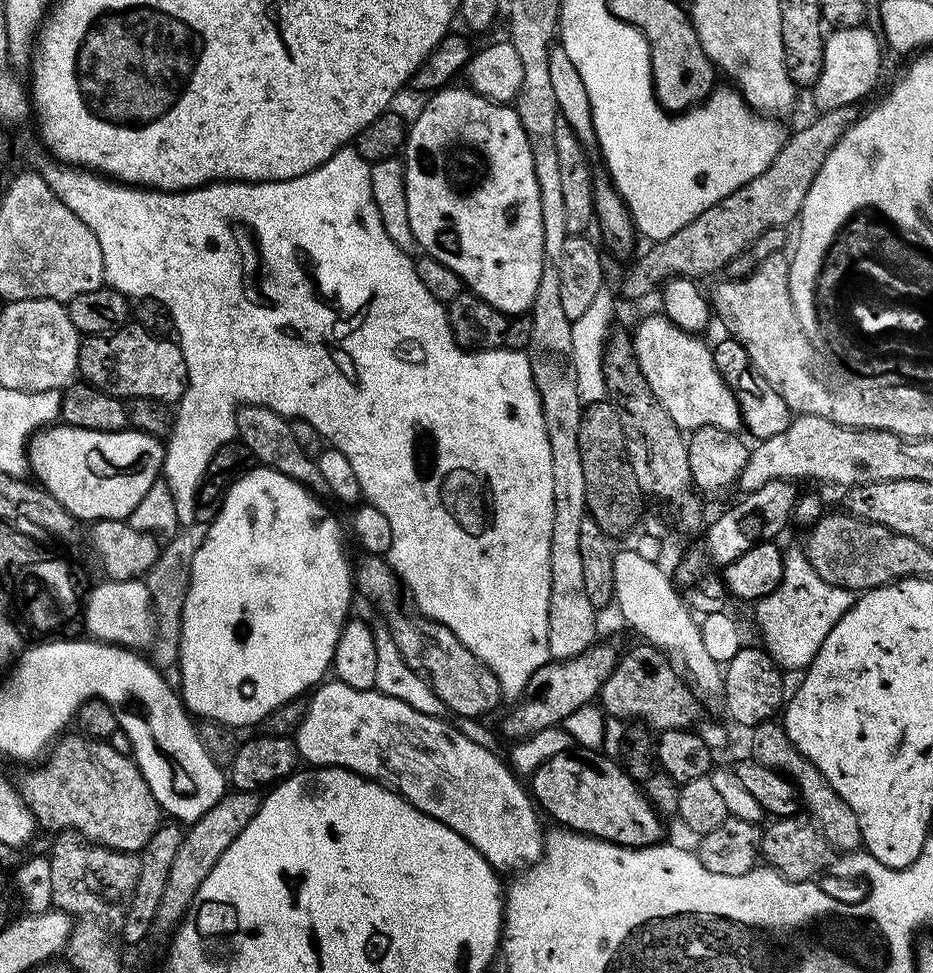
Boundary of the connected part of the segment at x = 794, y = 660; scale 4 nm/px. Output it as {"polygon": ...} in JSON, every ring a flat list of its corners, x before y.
{"polygon":[[803,547,787,549,784,552,784,569,782,582,778,590,774,590,766,598,755,601,756,624,764,635,762,647,775,664,781,669,797,668,803,670,818,654,822,642,826,642,826,634,834,630,834,626,852,608,854,593,849,588,834,586,822,578,810,566,804,556]]}

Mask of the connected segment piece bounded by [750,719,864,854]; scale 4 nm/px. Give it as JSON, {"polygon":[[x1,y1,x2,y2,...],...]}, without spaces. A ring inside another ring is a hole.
{"polygon":[[775,719,766,720,763,724,758,724,751,729,750,736,752,736,751,755,767,764,769,768,773,768,775,772,782,772,791,779,800,791,803,811,816,821,833,849,840,854,851,854,857,851,861,847,864,835,858,826,858,818,854,815,854,810,850,810,850,806,846,806,846,802,838,798,834,786,830,786,830,782,826,782,826,777,822,775,822,770,818,770,818,766,814,766,810,758,802,755,789,742,783,723]]}

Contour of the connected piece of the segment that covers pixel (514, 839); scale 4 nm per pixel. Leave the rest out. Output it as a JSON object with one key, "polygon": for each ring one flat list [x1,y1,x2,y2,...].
{"polygon":[[335,678,321,683,311,696,312,701,307,701,302,722,294,733,296,749,305,765,349,768,367,780,375,780,399,792,415,808,466,838,497,873,512,874,542,859,546,832,540,829,537,805,529,789,519,784,516,772,486,745,459,732,454,725,447,724,447,719,422,714,401,699,367,688,346,686]]}

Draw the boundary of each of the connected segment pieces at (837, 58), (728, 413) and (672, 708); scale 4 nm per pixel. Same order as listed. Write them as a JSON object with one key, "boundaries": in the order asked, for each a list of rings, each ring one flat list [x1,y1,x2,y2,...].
{"boundaries":[[[863,24,858,27,833,29,825,37,822,74,812,87,817,109,828,111,851,107,858,103,856,101,868,95,875,86,884,48,879,35,875,35,868,27,869,25]],[[663,314,648,316,636,332,631,333,638,366,654,390,654,398,666,406,666,414,674,418,681,430,718,426,727,432,739,433,742,428,736,395,712,360,712,348,700,341,699,335,682,330]],[[643,642,637,645,617,659,610,678,606,678,600,688,598,700,604,703,603,711,612,718,617,716,620,720,632,720,628,722,643,722,652,730,691,729,692,719,699,714,701,704,695,691,685,683,679,672,674,671,659,648]]]}

